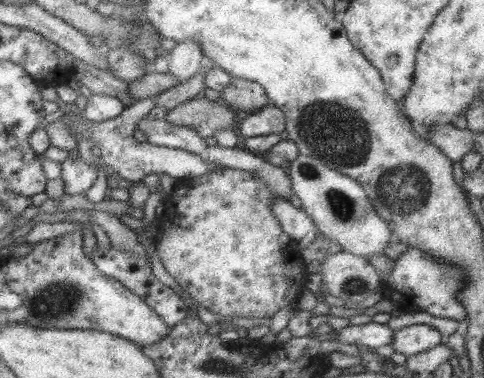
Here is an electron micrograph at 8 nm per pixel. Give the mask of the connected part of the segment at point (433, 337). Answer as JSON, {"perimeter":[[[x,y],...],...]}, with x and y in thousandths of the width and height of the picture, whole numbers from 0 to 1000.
{"perimeter":[[[847,857],[812,878],[808,907],[812,931],[826,931],[847,942],[915,902],[915,892],[901,870],[884,857]]]}

